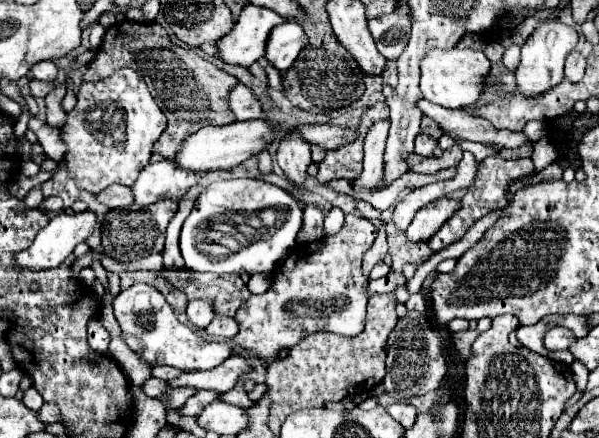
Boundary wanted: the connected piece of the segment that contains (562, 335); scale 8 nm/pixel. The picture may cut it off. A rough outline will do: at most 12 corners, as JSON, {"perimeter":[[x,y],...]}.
{"perimeter":[[554,327],[544,337],[550,351],[568,349],[574,341],[570,329]]}

